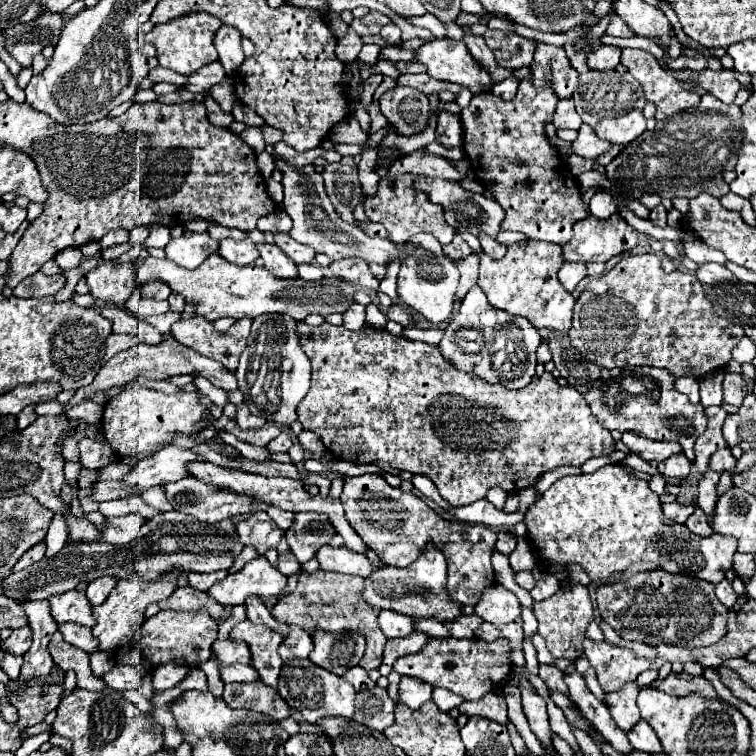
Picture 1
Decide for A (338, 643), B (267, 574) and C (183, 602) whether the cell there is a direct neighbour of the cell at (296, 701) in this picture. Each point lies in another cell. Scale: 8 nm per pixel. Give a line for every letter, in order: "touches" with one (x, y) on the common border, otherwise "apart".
A: touches (323, 667)
B: apart
C: apart

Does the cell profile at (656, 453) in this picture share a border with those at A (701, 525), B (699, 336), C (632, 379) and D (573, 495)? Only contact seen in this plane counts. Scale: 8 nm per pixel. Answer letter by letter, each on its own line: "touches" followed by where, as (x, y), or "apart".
A: apart
B: apart
C: touches (657, 440)
D: apart

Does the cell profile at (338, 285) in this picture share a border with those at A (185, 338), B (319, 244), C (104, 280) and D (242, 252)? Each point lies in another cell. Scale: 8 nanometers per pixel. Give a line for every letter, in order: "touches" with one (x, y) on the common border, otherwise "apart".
A: touches (204, 316)
B: apart
C: touches (134, 270)
D: touches (231, 262)

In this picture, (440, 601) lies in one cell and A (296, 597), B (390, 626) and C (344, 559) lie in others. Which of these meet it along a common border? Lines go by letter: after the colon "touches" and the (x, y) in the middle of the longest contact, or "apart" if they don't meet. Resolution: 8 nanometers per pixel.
A: touches (365, 600)
B: touches (399, 613)
C: touches (372, 571)

